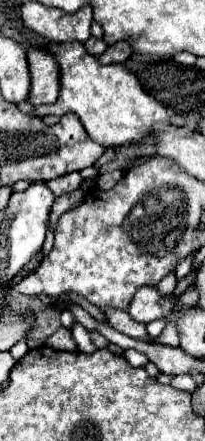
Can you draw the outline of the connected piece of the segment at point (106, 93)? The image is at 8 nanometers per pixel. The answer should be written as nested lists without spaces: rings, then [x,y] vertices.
[[[40,38],[40,46],[46,46],[52,50],[60,64],[60,96],[54,104],[48,106],[36,106],[36,116],[64,116],[68,112],[78,114],[80,122],[84,124],[88,136],[104,146],[104,148],[116,148],[116,146],[128,146],[128,144],[140,144],[158,122],[170,122],[168,108],[162,106],[158,100],[148,96],[138,78],[126,70],[122,64],[100,64],[92,54],[84,50],[80,42],[72,42],[68,46],[48,44]]]

